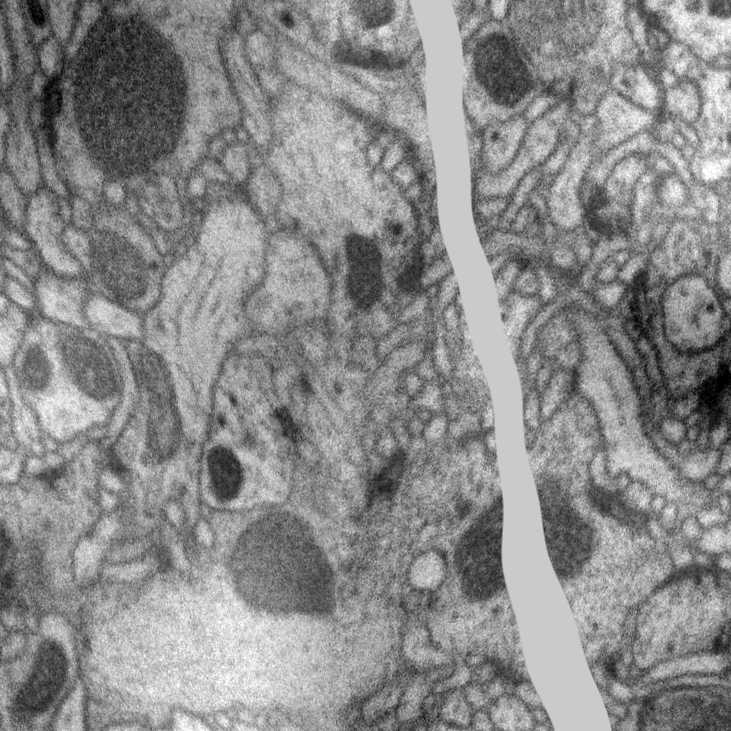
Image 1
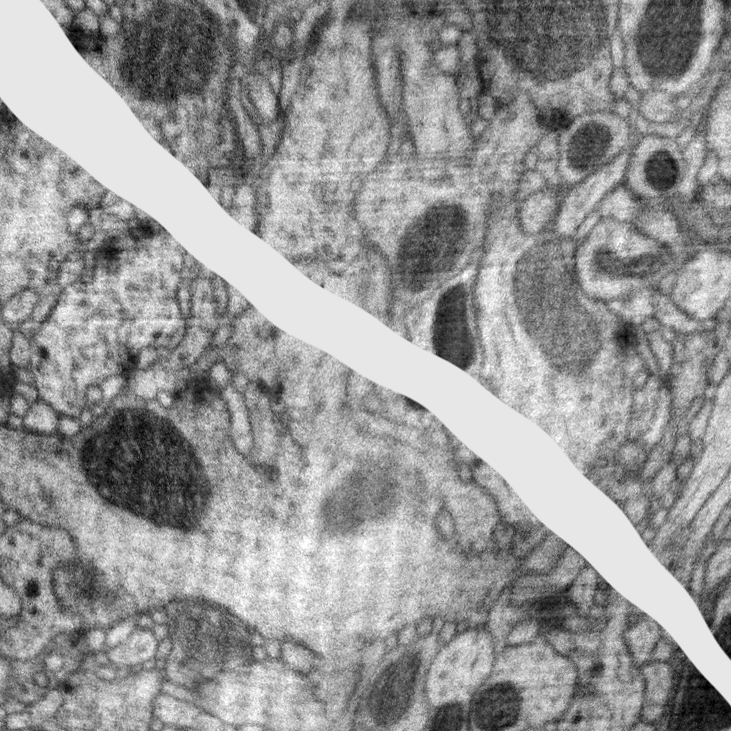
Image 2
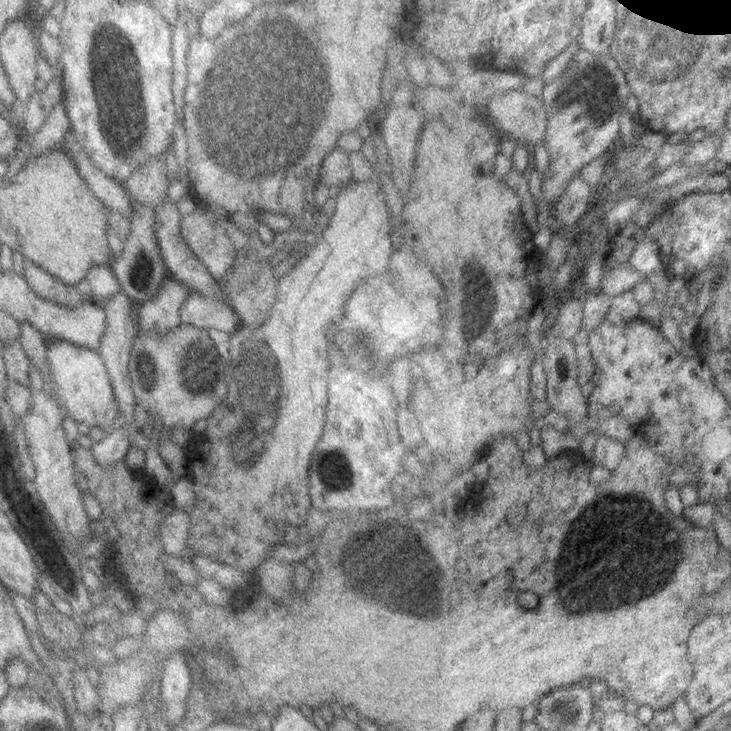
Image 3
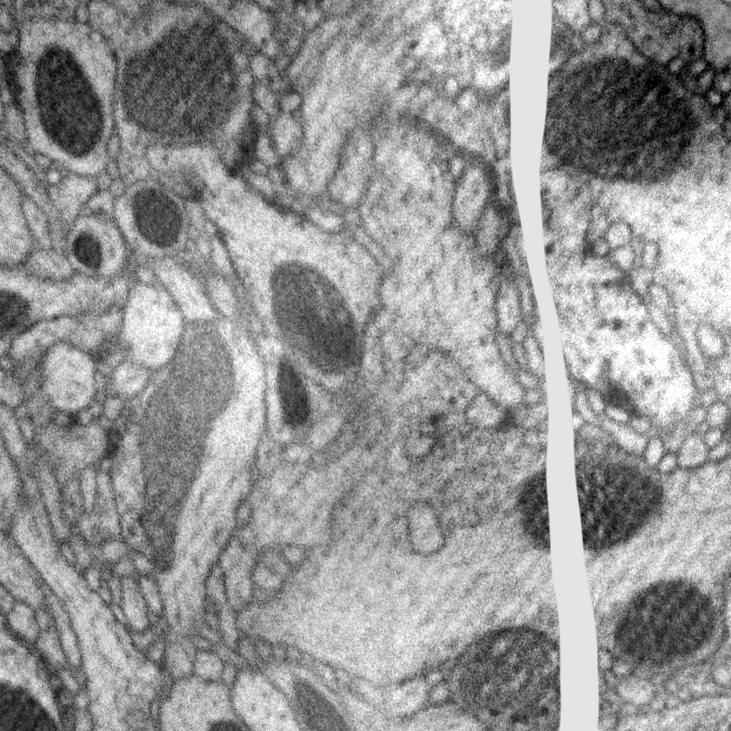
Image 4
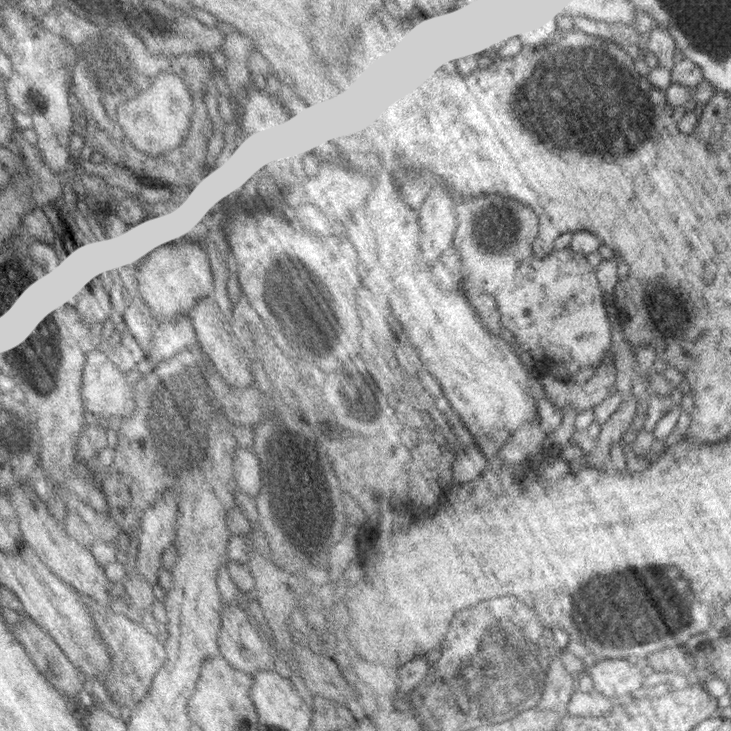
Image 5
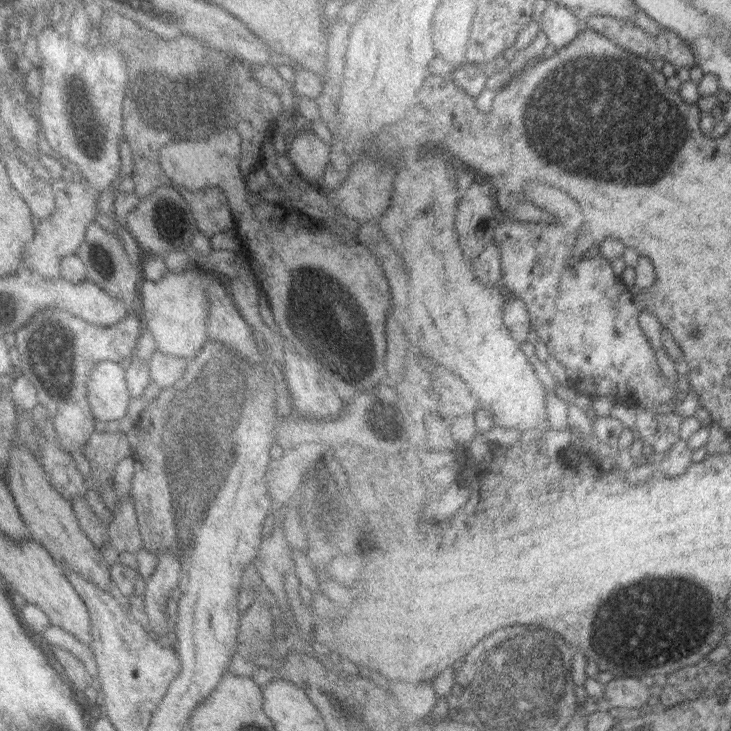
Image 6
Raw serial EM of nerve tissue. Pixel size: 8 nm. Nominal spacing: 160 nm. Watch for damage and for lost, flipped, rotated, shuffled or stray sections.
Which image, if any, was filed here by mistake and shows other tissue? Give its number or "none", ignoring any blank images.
none

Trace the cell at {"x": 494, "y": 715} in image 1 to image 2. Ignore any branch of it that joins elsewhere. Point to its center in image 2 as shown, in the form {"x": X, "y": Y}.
{"x": 139, "y": 648}

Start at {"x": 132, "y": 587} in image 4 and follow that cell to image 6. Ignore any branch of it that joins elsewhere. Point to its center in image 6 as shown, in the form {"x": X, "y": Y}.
{"x": 158, "y": 586}

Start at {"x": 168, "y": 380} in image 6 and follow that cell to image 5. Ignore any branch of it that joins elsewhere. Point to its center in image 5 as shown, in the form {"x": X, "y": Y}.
{"x": 171, "y": 337}

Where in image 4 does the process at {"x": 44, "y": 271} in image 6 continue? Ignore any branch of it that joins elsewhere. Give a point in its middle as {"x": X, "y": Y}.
{"x": 67, "y": 196}

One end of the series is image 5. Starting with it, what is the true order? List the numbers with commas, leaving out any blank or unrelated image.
5, 6, 4, 2, 3, 1

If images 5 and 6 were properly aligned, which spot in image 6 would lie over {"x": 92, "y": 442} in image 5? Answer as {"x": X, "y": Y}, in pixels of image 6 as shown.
{"x": 117, "y": 458}

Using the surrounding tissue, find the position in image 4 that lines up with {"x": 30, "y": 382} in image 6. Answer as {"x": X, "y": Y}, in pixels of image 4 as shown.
{"x": 11, "y": 382}

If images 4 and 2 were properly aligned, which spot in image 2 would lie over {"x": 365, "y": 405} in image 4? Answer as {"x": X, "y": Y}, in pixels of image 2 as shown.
{"x": 339, "y": 380}

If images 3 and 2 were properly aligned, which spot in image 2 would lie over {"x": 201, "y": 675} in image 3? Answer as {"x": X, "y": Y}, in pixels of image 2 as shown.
{"x": 564, "y": 600}

